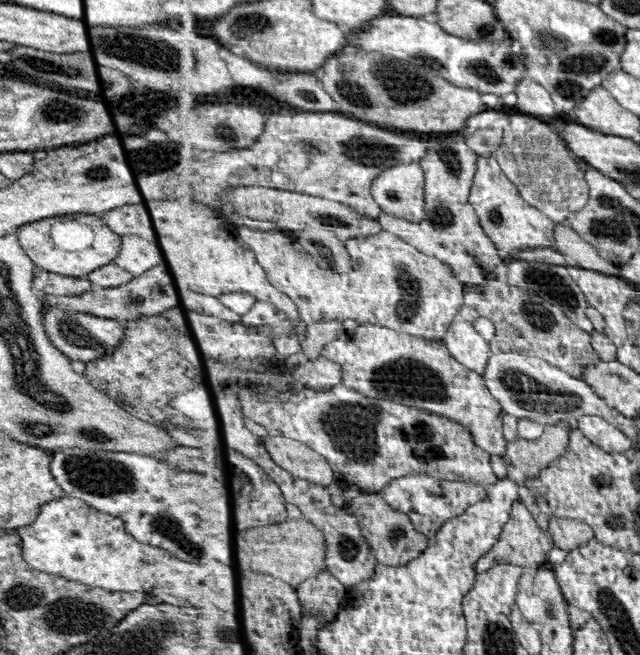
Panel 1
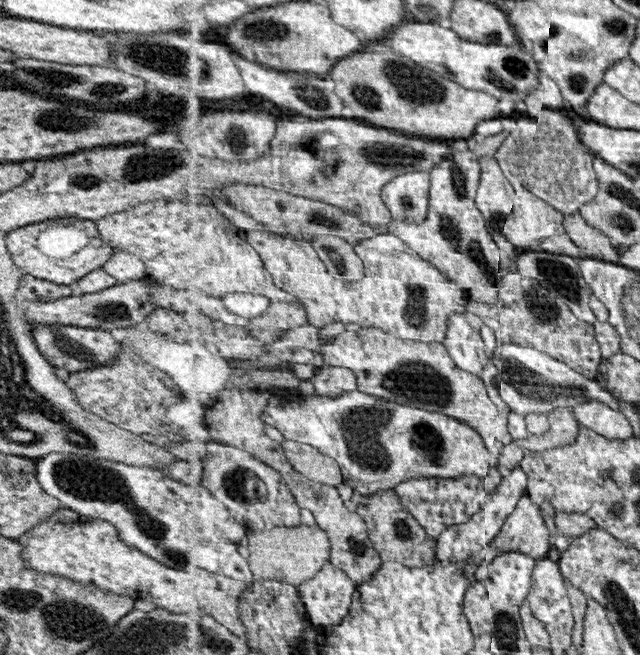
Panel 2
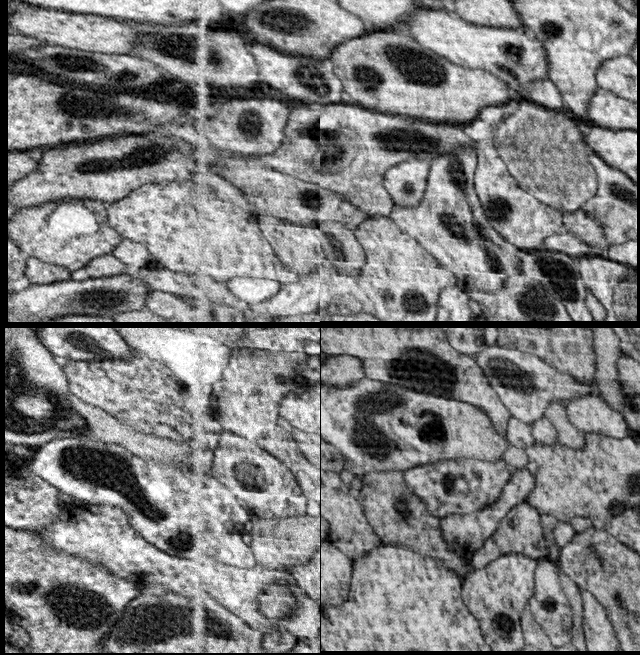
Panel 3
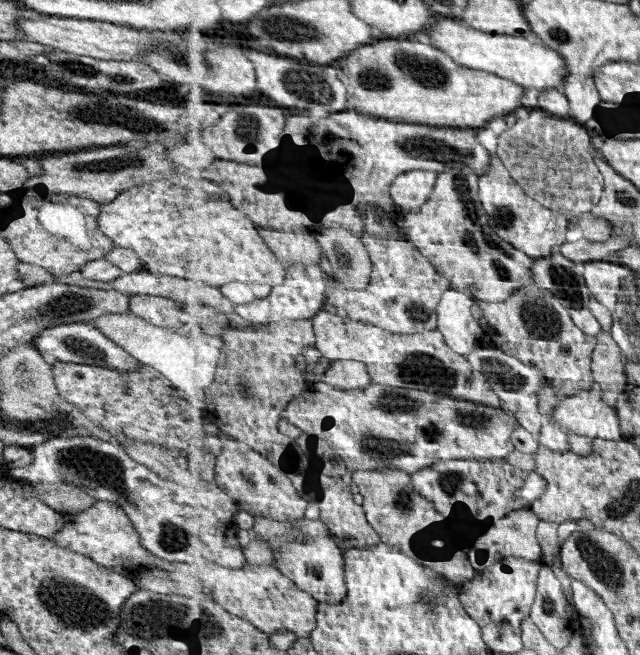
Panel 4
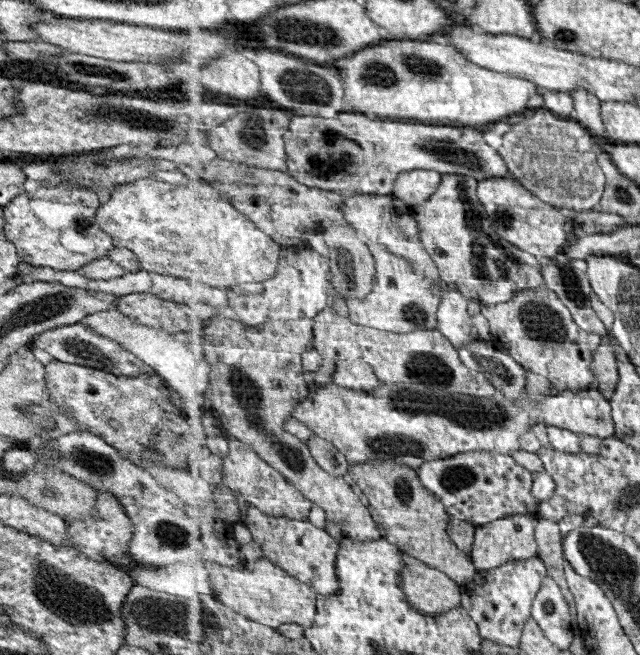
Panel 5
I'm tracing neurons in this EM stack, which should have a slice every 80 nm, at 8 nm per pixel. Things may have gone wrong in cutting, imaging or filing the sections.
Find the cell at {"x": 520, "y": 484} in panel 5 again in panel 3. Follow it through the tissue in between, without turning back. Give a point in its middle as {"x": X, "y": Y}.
{"x": 449, "y": 487}

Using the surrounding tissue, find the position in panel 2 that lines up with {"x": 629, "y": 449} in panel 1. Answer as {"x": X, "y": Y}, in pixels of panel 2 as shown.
{"x": 631, "y": 441}

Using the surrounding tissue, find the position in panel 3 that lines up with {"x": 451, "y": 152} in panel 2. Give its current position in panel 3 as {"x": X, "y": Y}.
{"x": 449, "y": 137}

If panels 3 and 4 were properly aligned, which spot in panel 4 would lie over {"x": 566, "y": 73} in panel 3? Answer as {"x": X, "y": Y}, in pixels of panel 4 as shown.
{"x": 569, "y": 80}

